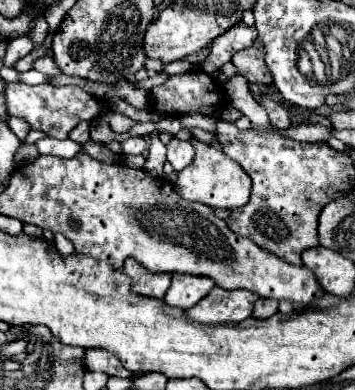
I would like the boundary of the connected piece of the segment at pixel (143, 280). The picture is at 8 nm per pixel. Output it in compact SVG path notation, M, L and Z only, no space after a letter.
M128 258L124 262L122 272L132 278L132 292L142 294L142 296L152 296L152 298L164 298L166 290L170 288L170 274L152 274L144 270L138 262Z

